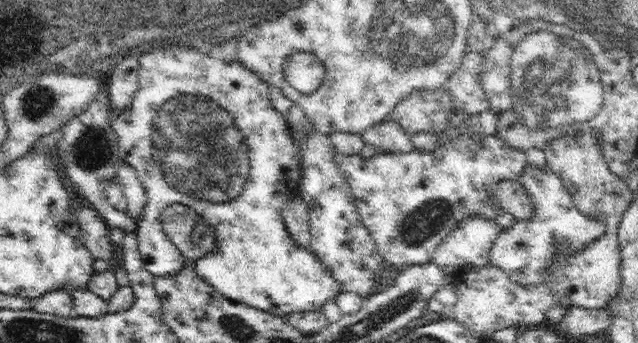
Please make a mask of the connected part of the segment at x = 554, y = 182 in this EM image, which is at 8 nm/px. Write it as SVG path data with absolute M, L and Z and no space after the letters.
M528 163L524 169L524 174L517 180L522 183L532 201L533 215L529 219L517 219L517 222L514 222L512 226L499 232L500 234L494 240L492 250L490 250L489 262L502 269L512 281L520 283L520 285L533 285L542 282L551 275L549 274L551 271L549 270L549 264L556 252L559 250L568 252L568 250L584 249L584 246L592 244L594 240L598 240L600 236L605 234L606 221L596 217L596 215L582 212L574 204L572 195L570 195L564 181L549 168L544 170L535 169Z

